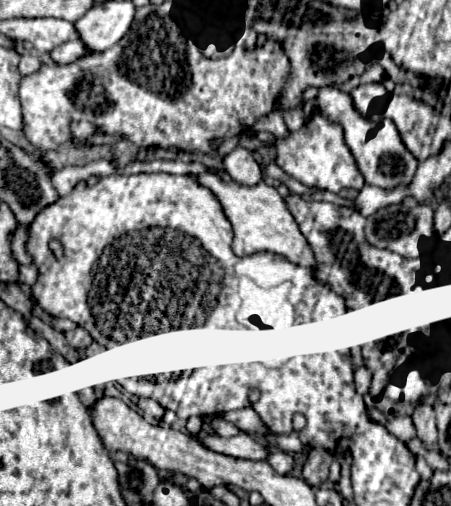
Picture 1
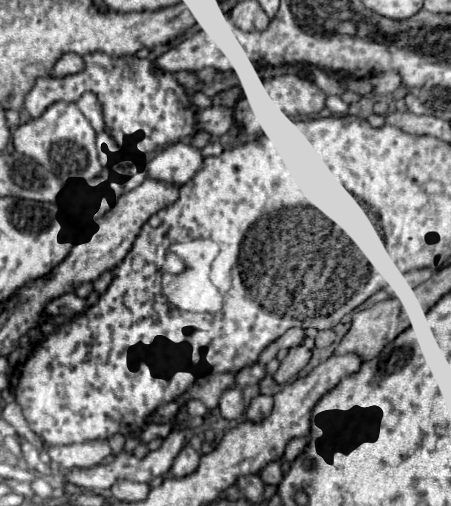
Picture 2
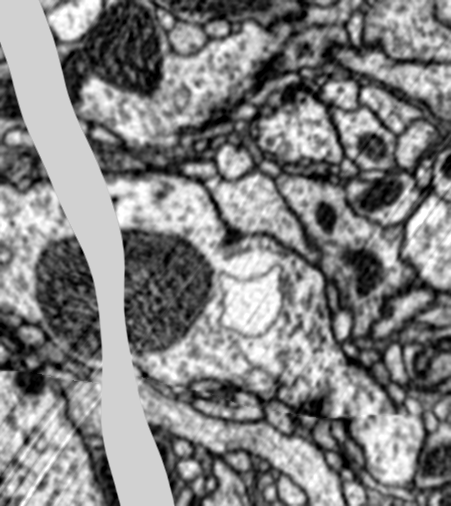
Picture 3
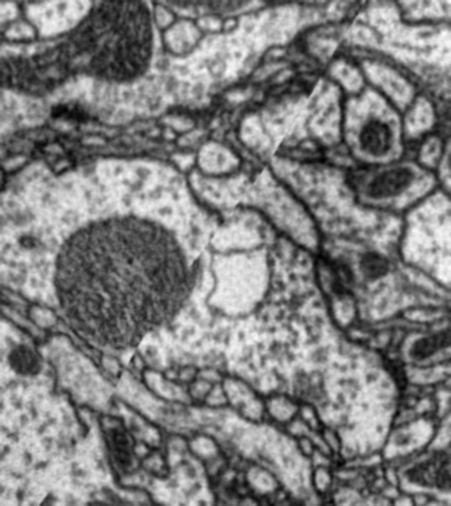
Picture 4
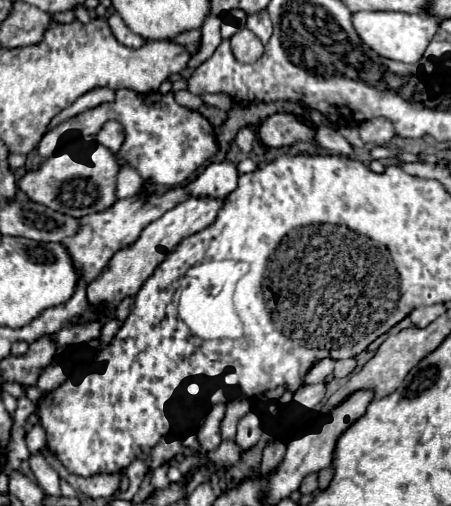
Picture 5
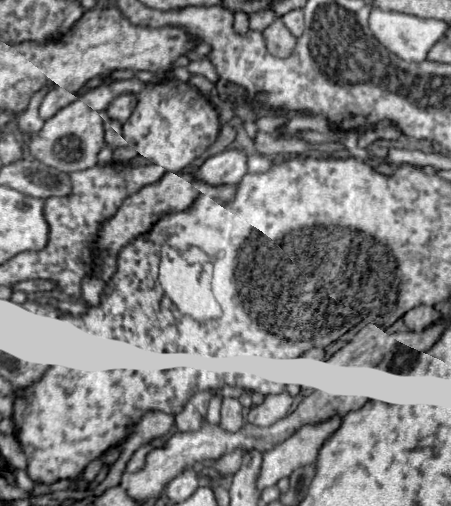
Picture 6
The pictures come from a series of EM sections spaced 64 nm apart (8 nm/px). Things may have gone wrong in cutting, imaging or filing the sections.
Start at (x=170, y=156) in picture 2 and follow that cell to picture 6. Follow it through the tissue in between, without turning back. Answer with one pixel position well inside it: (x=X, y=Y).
(x=229, y=167)

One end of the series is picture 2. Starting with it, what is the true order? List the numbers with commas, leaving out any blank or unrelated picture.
2, 5, 6, 4, 3, 1

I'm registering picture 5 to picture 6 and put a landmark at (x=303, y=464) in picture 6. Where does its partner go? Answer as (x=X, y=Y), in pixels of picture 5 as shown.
(x=330, y=461)

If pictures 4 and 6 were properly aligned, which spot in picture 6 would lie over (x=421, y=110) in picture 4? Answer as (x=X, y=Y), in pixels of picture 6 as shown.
(x=28, y=120)

